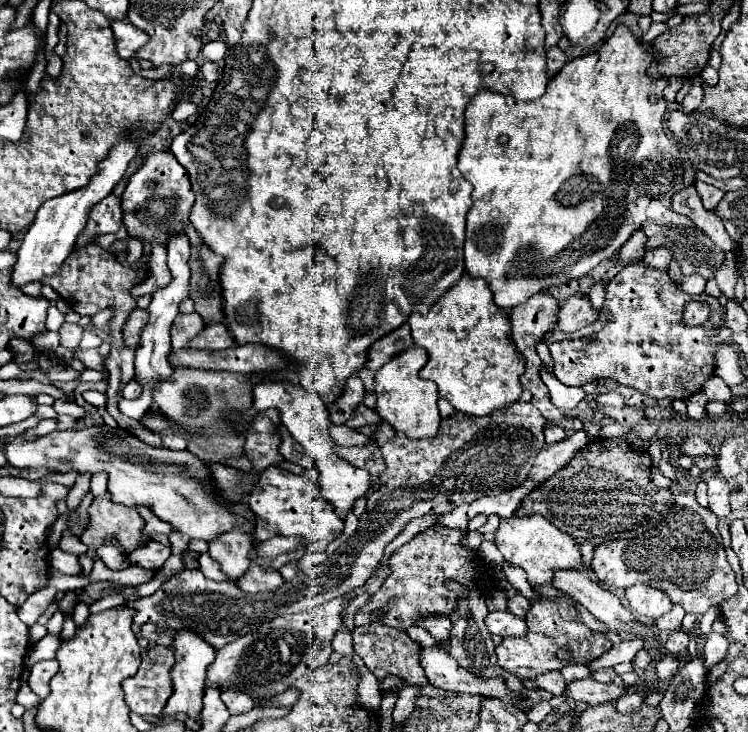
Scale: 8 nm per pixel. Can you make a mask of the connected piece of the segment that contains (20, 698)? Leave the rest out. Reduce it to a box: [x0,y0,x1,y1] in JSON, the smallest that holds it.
[17,684,41,708]

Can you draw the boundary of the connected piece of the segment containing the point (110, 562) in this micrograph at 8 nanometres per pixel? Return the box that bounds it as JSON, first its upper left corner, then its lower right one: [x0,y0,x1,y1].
[97,545,130,570]

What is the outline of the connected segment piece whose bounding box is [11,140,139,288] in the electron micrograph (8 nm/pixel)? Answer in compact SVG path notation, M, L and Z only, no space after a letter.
M127 140L119 142L117 146L113 146L109 156L99 164L99 172L91 178L91 182L85 188L69 192L69 194L63 194L59 198L51 198L49 202L45 202L37 210L35 222L27 230L27 234L23 238L23 244L17 250L17 262L15 262L13 274L11 274L11 284L15 288L21 288L21 286L25 286L29 282L41 282L45 276L55 274L61 268L61 264L65 262L65 258L71 254L71 250L75 246L77 236L85 230L91 208L99 200L103 200L105 196L111 194L113 186L123 178L131 158L137 154L137 148L139 148L137 142L135 144L127 142Z

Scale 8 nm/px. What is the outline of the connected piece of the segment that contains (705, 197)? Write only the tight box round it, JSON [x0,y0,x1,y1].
[695,182,725,210]

